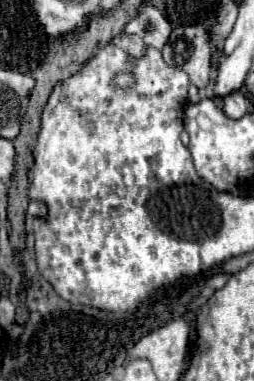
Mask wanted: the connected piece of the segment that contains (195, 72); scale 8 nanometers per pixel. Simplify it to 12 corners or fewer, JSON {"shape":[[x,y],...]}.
{"shape":[[205,24],[173,30],[163,56],[207,88],[211,44]]}

